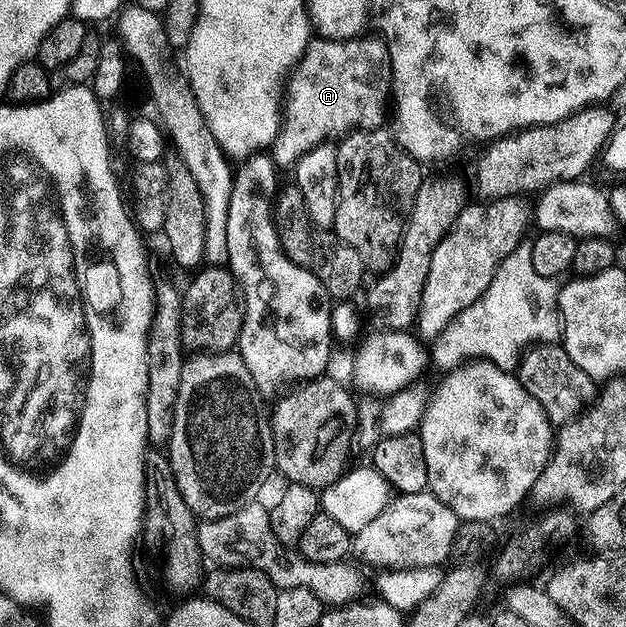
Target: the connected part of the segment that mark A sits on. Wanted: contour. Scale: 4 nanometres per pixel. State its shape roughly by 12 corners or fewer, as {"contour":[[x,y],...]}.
{"contour":[[382,38],[347,64],[304,58],[288,83],[276,167],[388,117]]}

